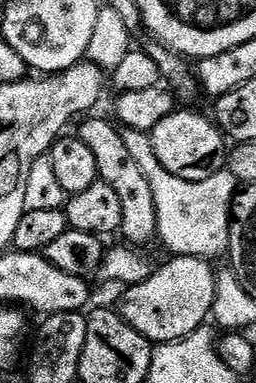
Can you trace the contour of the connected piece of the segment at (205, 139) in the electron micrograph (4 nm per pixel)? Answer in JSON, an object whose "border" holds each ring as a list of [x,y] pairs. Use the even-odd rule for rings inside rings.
{"border":[[[192,108],[173,110],[166,120],[162,120],[162,124],[158,124],[158,128],[150,131],[150,137],[158,164],[162,164],[170,176],[178,176],[178,180],[210,180],[210,176],[225,169],[230,153],[230,142],[224,131],[209,115],[207,118],[204,114],[195,114]]]}

